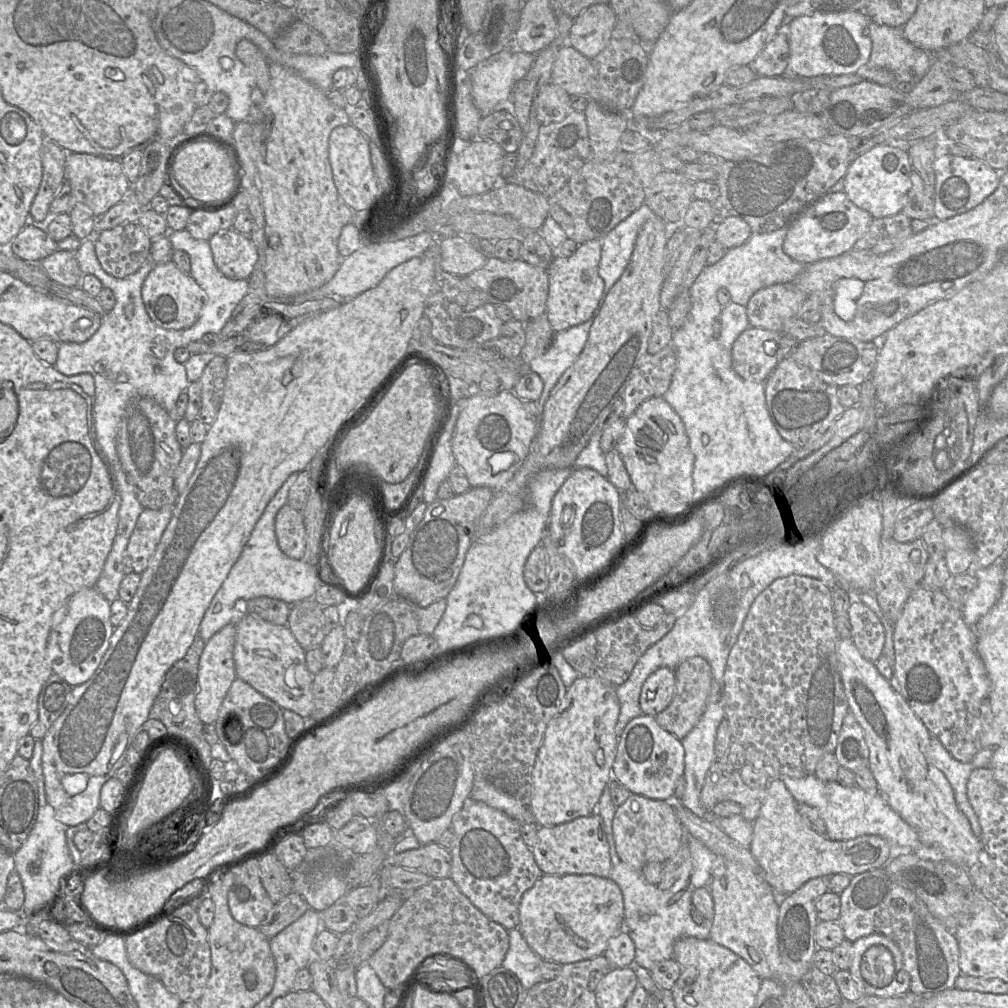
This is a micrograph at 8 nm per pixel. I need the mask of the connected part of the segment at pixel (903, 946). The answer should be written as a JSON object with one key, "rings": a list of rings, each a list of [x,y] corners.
{"rings":[[[884,867],[852,876],[849,886],[840,894],[840,901],[838,922],[844,931],[845,939],[854,942],[871,934],[881,934],[895,942],[901,950],[904,969],[910,976],[909,990],[912,993],[936,993],[954,987],[957,977],[961,975],[959,946],[954,932],[930,912],[914,891],[892,880]]]}

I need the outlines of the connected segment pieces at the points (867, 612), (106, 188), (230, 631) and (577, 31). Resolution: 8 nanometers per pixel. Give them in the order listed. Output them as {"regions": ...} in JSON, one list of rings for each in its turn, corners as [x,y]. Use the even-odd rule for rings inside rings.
{"regions":[[[[854,599],[848,610],[852,626],[852,640],[860,654],[868,661],[876,663],[883,655],[885,632],[877,615],[864,603]]],[[[68,153],[65,163],[65,181],[72,189],[75,205],[83,203],[88,206],[96,218],[102,217],[111,207],[119,203],[131,190],[132,184],[123,172],[121,159],[109,159],[87,153]]],[[[232,622],[214,634],[205,644],[198,666],[198,692],[195,707],[203,724],[212,724],[218,717],[218,711],[224,697],[237,678],[233,650],[236,638],[236,623]]],[[[609,3],[591,5],[574,19],[567,43],[592,59],[607,47],[616,23],[617,15]]]]}

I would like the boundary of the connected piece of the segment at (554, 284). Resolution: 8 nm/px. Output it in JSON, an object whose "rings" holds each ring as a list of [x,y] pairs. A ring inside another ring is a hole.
{"rings":[[[602,239],[579,244],[570,257],[554,257],[547,272],[549,290],[546,316],[555,333],[582,324],[590,319],[604,291],[604,281],[599,276]]]}

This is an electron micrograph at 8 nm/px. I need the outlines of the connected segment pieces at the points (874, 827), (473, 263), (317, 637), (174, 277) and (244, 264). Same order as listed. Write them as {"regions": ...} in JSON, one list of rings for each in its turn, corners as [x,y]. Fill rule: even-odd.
{"regions":[[[[815,774],[801,779],[782,775],[780,779],[797,803],[805,803],[818,810],[826,825],[825,836],[831,840],[842,841],[863,835],[877,835],[893,846],[923,847],[916,831],[890,807],[879,789],[877,792],[869,792],[856,785],[843,786],[837,780],[822,782]]],[[[456,235],[439,243],[440,268],[456,276],[468,276],[486,265],[488,257]]],[[[314,598],[290,605],[288,628],[305,651],[320,647],[325,635],[324,607]]],[[[173,261],[155,264],[142,285],[142,298],[152,321],[168,330],[191,327],[207,301],[205,291],[190,274],[181,272]]],[[[234,228],[213,235],[210,247],[216,267],[228,278],[248,279],[258,260],[258,251],[250,236]]]]}

